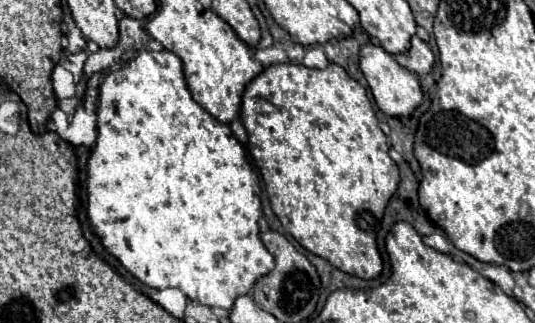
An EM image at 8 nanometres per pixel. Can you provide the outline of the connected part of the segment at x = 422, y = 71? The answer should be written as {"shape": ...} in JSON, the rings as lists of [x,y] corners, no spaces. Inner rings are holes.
{"shape":[[[414,35],[412,37],[412,47],[404,53],[398,53],[396,61],[416,75],[426,75],[426,73],[432,71],[434,53],[418,35]]]}

